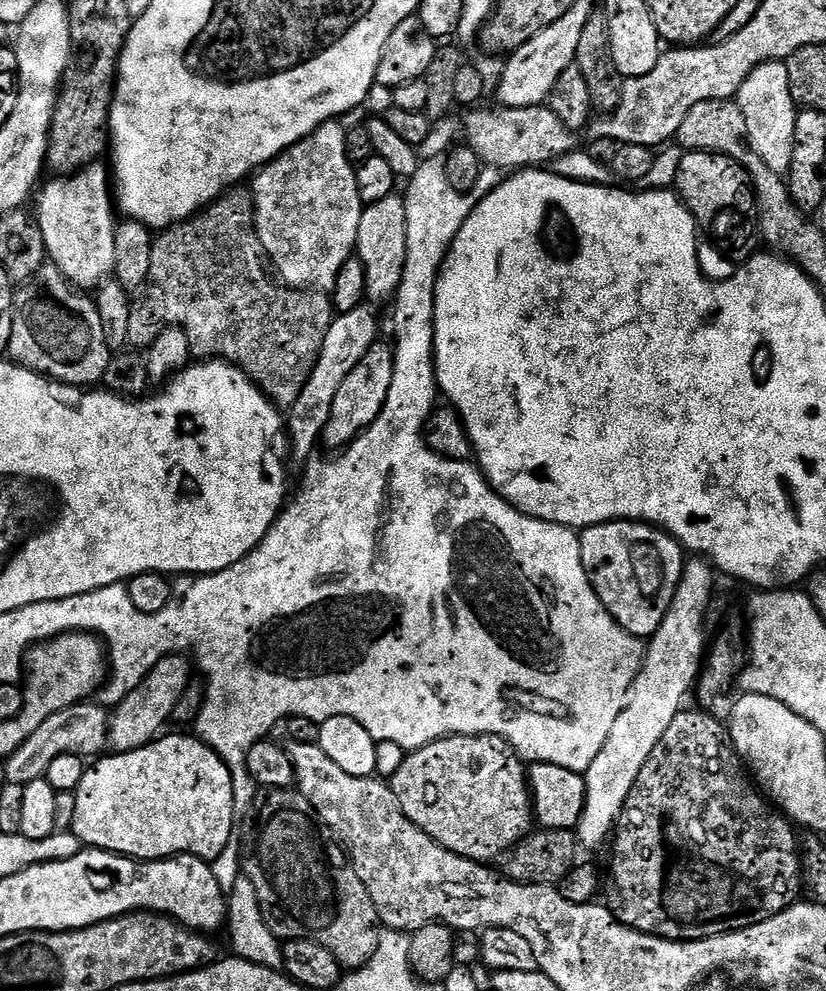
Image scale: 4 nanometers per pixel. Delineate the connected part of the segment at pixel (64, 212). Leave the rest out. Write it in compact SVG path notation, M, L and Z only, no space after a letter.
M100 162L88 164L79 172L57 175L52 178L56 180L50 181L45 188L43 185L38 192L38 219L42 238L46 242L48 260L81 290L99 288L116 271L114 234L118 216L114 211L110 172L102 165Z

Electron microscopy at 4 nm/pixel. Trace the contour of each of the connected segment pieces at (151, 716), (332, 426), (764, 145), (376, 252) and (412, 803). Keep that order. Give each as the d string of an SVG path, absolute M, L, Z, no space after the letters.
M182 654L160 659L147 678L113 709L108 723L108 745L111 751L132 752L151 743L161 733L160 728L169 723L180 696L192 681L194 670L193 667L191 670L186 659Z
M378 342L366 350L362 362L350 370L348 377L342 381L338 394L334 394L334 406L330 406L330 422L324 427L323 443L335 450L343 450L374 423L378 414L386 406L386 398L390 394L390 382L394 382L395 347L391 343Z
M784 62L760 64L752 71L750 78L742 82L738 94L734 98L742 110L742 118L746 118L748 144L774 170L774 174L784 176L790 170L794 158L794 126L798 105L790 94L790 78L788 66Z
M393 194L365 207L362 222L358 222L355 255L364 263L366 272L365 297L373 305L393 299L402 282L406 266L406 206L403 195Z
M446 736L433 744L409 751L402 766L398 766L398 774L391 776L390 787L398 798L402 814L406 814L414 826L421 828L446 850L468 860L499 861L519 840L525 840L534 828L532 793L525 761L501 736Z

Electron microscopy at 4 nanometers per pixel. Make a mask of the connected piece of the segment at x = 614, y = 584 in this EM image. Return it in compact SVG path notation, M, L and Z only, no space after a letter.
M631 520L596 524L579 533L582 566L607 612L632 636L650 638L662 626L684 573L686 553L662 528Z

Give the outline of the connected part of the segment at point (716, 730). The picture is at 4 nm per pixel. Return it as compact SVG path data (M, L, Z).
M682 710L676 715L674 722L670 722L670 727L666 729L666 734L662 734L658 746L654 746L654 754L646 758L646 766L642 766L642 774L638 774L626 798L624 809L620 812L620 819L616 821L614 839L611 841L612 884L616 887L617 900L617 904L614 904L616 919L628 928L633 928L635 932L644 932L648 936L660 936L663 940L677 942L705 940L718 934L737 932L761 924L774 918L774 914L782 914L782 910L797 903L802 896L802 848L798 840L796 844L797 829L761 795L757 785L750 779L744 761L740 759L732 745L732 735L728 733L725 721L715 720L708 710L688 711Z

